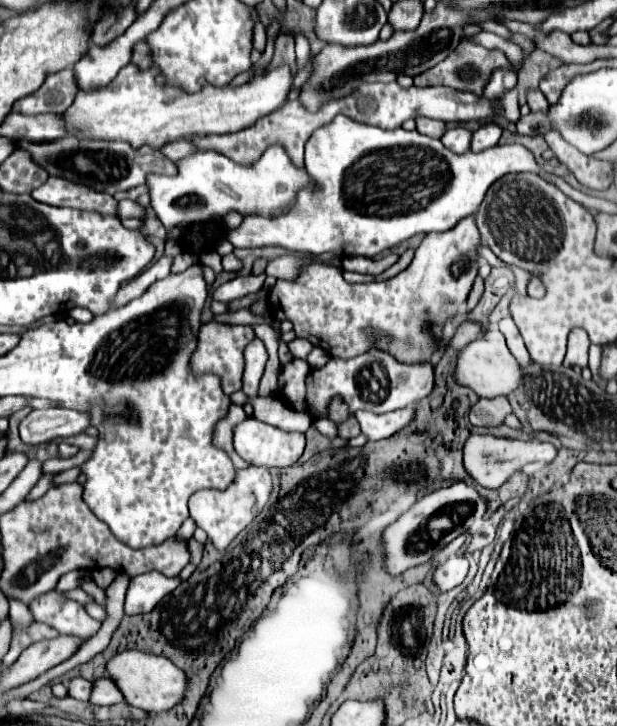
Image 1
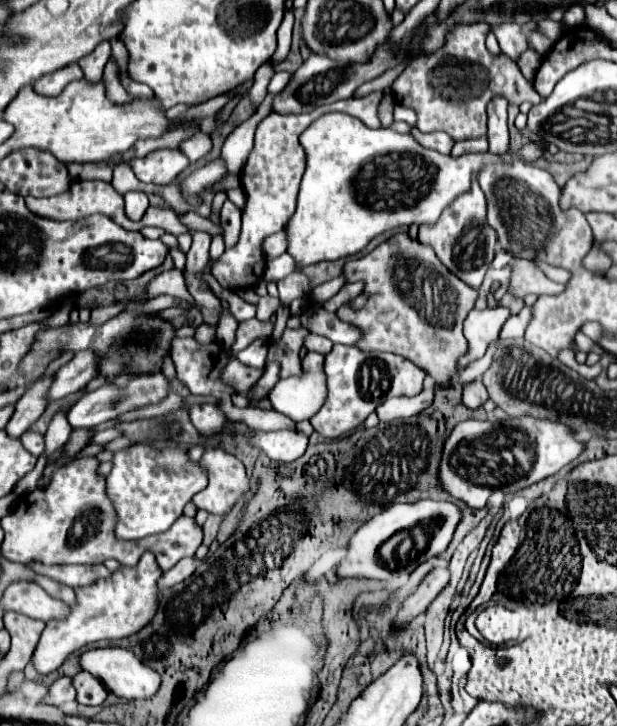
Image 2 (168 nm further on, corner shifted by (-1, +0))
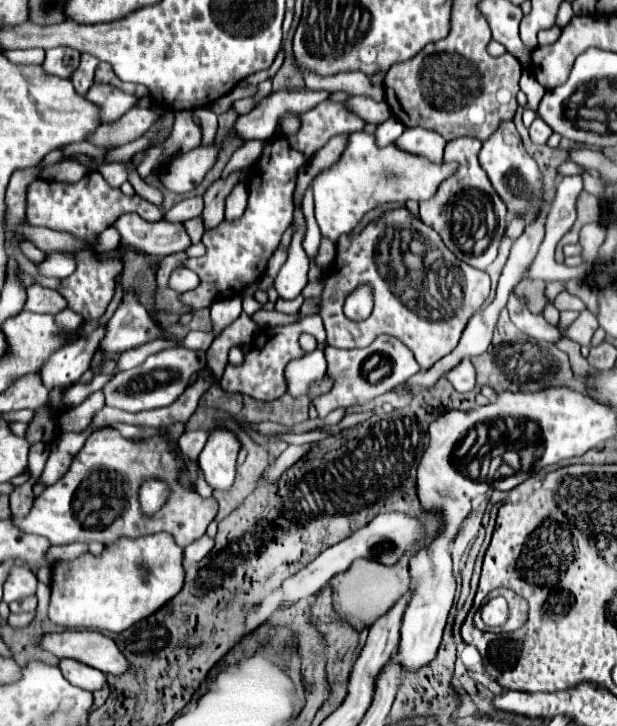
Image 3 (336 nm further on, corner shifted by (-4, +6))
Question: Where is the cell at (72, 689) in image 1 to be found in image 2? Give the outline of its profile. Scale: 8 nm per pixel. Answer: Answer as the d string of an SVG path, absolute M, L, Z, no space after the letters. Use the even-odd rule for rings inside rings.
M60 677L58 681L54 681L50 685L50 693L48 693L48 697L44 701L58 707L60 703L74 701L74 699L76 699L76 689L72 685L72 679L70 677Z

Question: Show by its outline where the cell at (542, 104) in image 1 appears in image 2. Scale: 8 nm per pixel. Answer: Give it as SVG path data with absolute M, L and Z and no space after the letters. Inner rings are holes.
M486 23L458 27L458 31L450 35L450 43L446 43L438 55L414 59L414 63L410 63L392 83L396 99L418 111L416 127L422 133L444 131L456 141L472 139L486 133L486 105L494 95L528 99L530 103L542 101L534 91L534 85L522 77L518 65L508 55L492 55L486 49L488 31Z

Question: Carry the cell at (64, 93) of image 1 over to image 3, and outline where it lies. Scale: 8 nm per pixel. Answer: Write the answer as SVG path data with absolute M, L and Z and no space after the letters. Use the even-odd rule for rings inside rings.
M55 47L55 49L49 49L47 51L47 57L45 57L45 71L49 75L57 75L57 77L63 77L63 79L69 79L71 73L77 69L79 65L79 51L75 49L69 49L69 47Z

